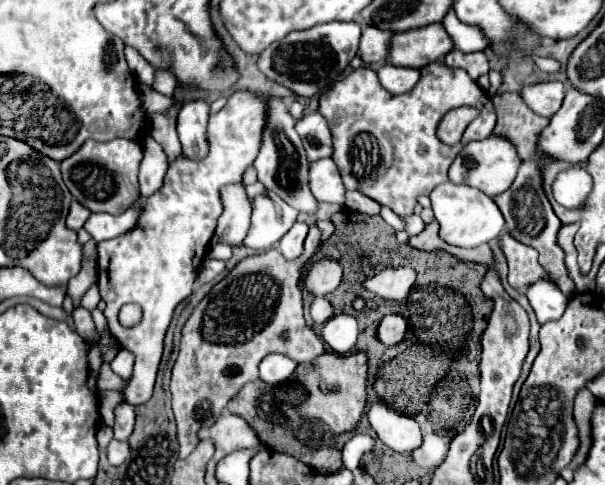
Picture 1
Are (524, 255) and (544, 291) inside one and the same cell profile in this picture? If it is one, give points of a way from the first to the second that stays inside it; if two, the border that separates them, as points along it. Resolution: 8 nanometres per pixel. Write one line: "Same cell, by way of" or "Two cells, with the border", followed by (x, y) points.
Two cells, with the border (525, 292), (531, 285), (533, 285), (534, 282), (537, 282), (538, 280), (547, 280), (556, 284)

